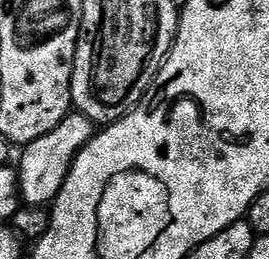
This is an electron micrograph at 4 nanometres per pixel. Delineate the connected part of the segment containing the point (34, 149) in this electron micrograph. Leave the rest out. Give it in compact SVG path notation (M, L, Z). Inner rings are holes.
M70 112L63 121L55 124L55 128L51 128L51 132L47 132L47 136L39 136L39 140L31 140L31 144L24 146L20 151L21 166L16 167L22 203L43 207L52 204L67 180L77 153L93 139L94 133L95 123L90 118Z

